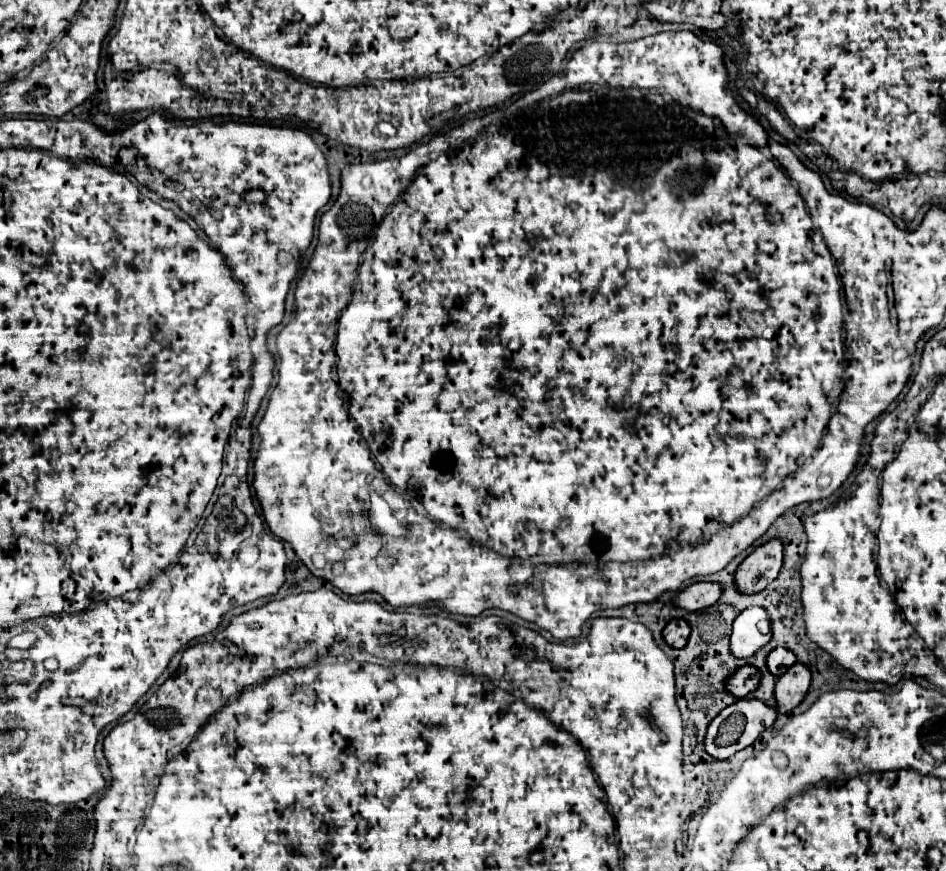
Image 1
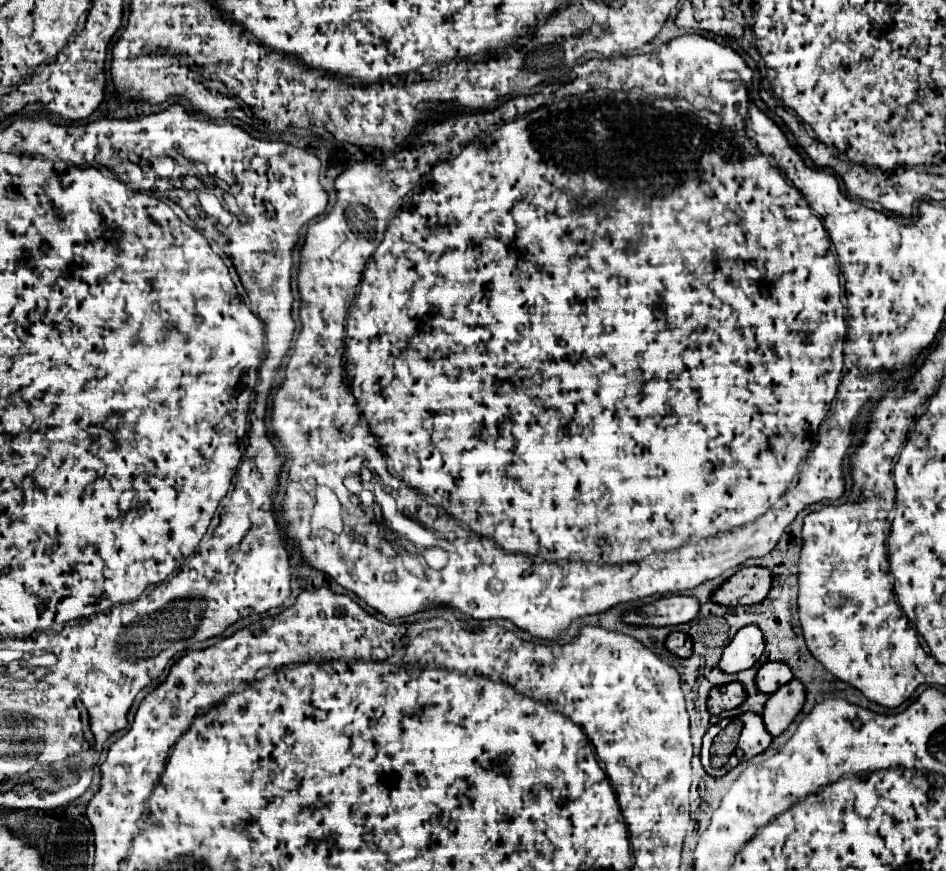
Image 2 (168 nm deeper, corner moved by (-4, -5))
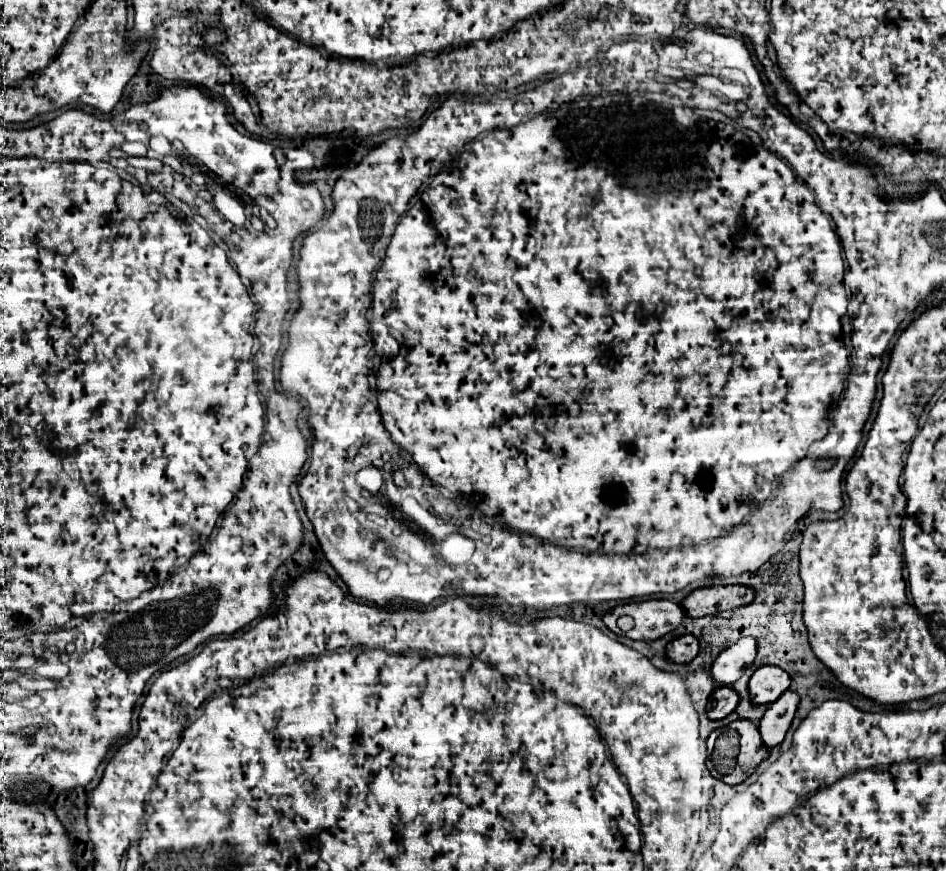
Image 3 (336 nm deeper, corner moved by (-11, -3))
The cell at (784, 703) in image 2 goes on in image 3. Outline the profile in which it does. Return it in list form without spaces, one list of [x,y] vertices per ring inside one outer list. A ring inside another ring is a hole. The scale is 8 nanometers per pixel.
[[[793,690],[783,692],[781,698],[775,700],[775,704],[769,704],[765,716],[759,722],[761,740],[767,748],[773,748],[783,742],[797,712],[797,706],[799,706],[799,694],[795,694]]]

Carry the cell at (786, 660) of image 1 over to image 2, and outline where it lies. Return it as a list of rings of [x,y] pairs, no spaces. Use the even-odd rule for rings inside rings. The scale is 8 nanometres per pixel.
[[[766,662],[756,674],[756,688],[764,694],[776,692],[780,686],[792,680],[792,670],[780,662]]]

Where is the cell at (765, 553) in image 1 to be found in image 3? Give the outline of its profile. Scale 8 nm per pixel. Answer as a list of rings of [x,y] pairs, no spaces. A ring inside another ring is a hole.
[[[733,584],[733,586],[697,588],[681,604],[689,616],[699,618],[699,616],[707,616],[707,614],[713,616],[713,614],[725,612],[725,610],[735,610],[753,600],[755,600],[755,590],[751,590],[749,586],[743,586],[743,584]]]

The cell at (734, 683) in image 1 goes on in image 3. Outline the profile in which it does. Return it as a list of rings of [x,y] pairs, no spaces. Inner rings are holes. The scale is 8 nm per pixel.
[[[719,686],[713,690],[707,702],[707,716],[711,720],[721,720],[727,714],[731,714],[737,704],[739,704],[739,694],[735,694],[735,690],[729,686]]]

